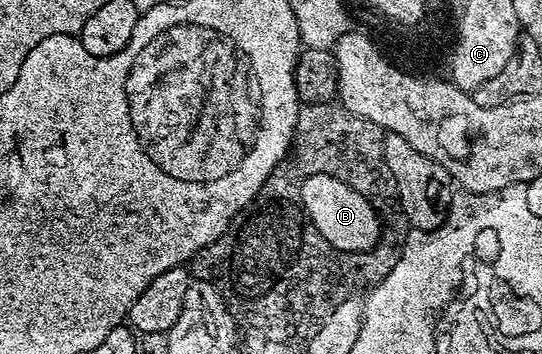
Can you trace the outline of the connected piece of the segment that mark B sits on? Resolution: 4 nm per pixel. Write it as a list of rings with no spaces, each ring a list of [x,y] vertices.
[[[314,174],[299,183],[299,204],[322,238],[334,248],[346,252],[369,252],[376,248],[382,231],[381,217],[370,200],[347,183],[328,174]]]

